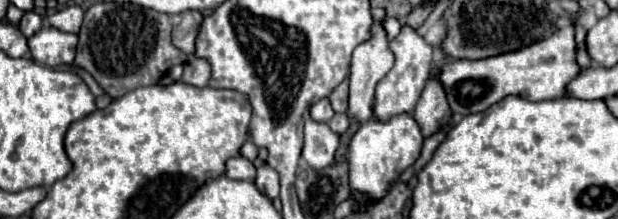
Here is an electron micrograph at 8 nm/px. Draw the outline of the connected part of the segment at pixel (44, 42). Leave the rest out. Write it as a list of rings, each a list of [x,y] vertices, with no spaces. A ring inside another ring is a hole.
[[[47,25],[29,39],[29,49],[33,59],[49,67],[61,63],[73,63],[75,47],[77,47],[77,35]]]

